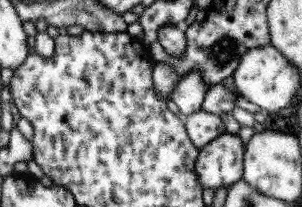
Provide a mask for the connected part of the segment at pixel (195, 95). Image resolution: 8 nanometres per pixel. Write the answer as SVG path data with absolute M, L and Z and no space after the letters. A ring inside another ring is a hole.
M195 69L195 71L180 77L172 89L170 100L173 104L176 104L179 110L177 116L182 120L189 114L201 111L202 100L209 86L202 82L200 75L199 69Z

